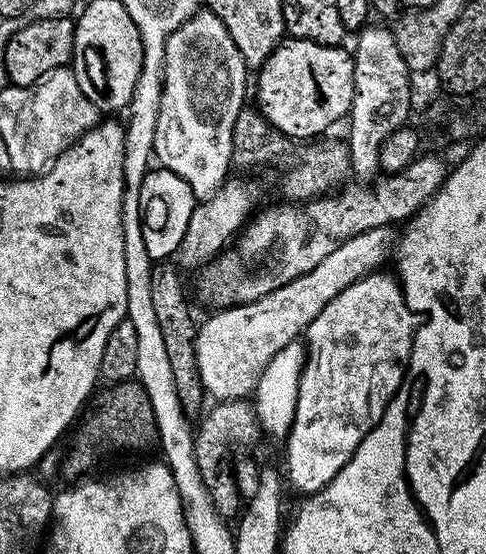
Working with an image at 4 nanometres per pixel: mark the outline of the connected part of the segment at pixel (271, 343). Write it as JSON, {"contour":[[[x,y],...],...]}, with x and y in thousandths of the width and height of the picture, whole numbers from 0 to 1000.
{"contour":[[[805,410],[763,412],[720,430],[704,444],[695,444],[695,451],[687,451],[687,458],[671,458],[671,466],[663,466],[663,473],[654,473],[654,480],[646,480],[646,487],[588,509],[588,516],[572,516],[572,523],[512,549],[479,549],[438,561],[444,565],[403,594],[407,675],[422,709],[444,726],[516,717],[525,709],[547,661],[572,639],[572,632],[580,632],[593,621],[611,619],[632,601],[646,574],[654,574],[654,567],[663,567],[671,545],[679,545],[695,531],[704,531],[704,523],[712,523],[730,505],[743,505],[749,498],[788,486],[792,482],[790,468],[796,462],[800,468],[817,433],[817,421]]]}

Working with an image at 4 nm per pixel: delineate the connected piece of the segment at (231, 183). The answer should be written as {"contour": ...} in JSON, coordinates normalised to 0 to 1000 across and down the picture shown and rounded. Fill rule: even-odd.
{"contour":[[[479,321],[463,323],[442,350],[405,366],[391,390],[391,401],[385,403],[370,449],[362,457],[362,469],[372,486],[401,489],[449,462],[500,413],[502,404],[525,381],[529,374],[525,368],[535,354],[533,336],[519,325]]]}

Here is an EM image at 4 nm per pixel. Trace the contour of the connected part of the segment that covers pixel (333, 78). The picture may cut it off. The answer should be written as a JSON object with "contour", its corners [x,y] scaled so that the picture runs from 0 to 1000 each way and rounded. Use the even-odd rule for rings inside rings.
{"contour":[[[586,70],[525,132],[525,193],[556,227],[603,255],[658,249],[681,224],[714,211],[728,170],[728,101],[708,83],[663,83],[636,72]]]}

